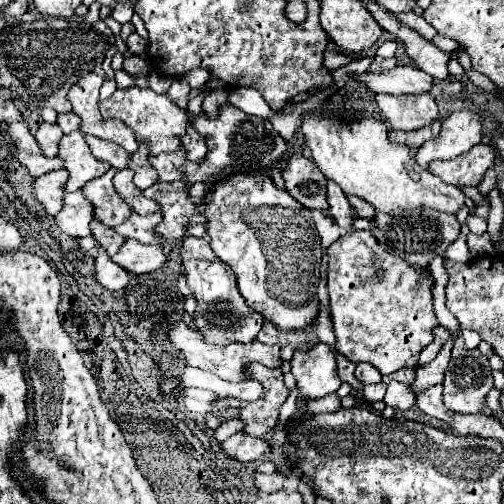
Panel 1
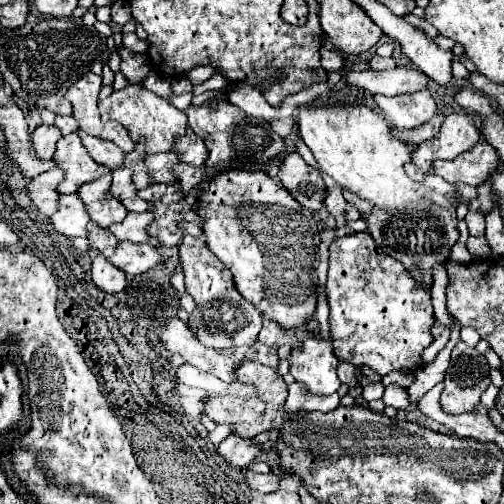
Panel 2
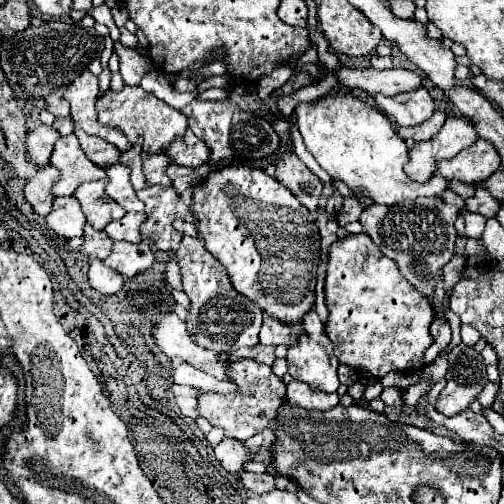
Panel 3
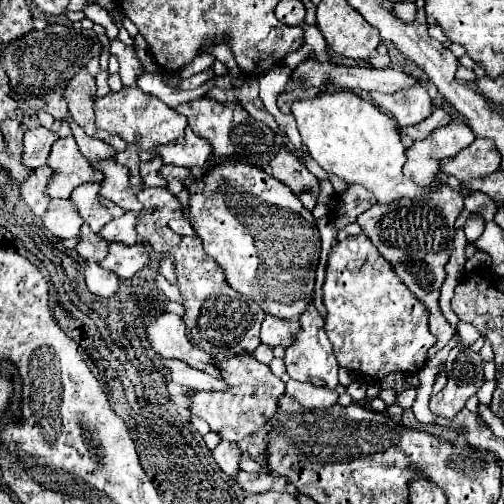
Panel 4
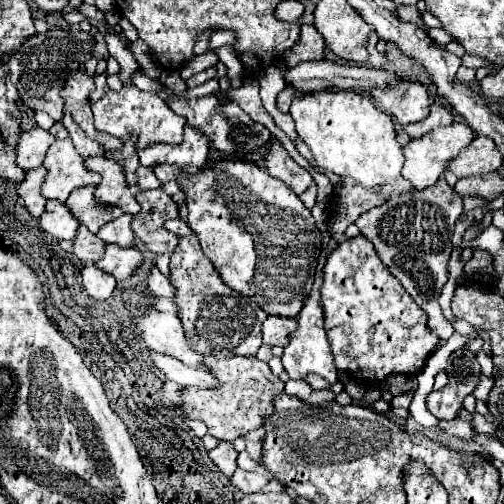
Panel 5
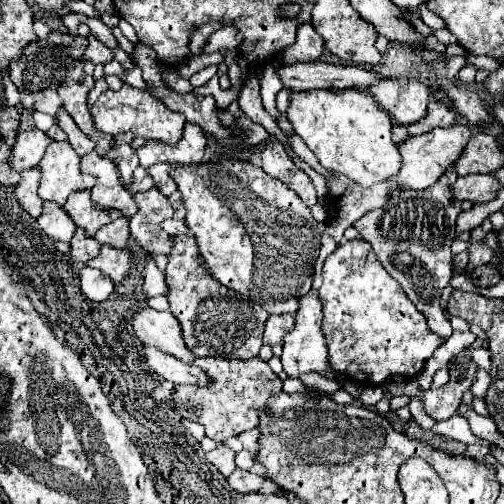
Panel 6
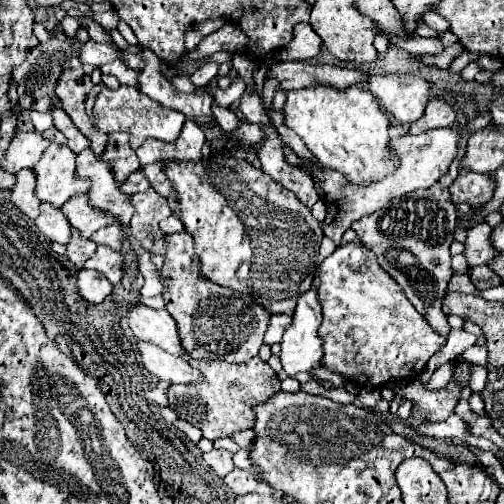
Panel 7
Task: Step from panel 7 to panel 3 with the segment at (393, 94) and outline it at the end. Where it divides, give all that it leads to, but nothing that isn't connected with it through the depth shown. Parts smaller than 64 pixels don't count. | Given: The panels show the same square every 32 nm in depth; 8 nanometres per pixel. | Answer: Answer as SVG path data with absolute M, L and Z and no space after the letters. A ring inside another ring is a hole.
M426 88L400 92L394 96L374 94L376 106L392 120L396 128L418 126L434 114L434 100Z

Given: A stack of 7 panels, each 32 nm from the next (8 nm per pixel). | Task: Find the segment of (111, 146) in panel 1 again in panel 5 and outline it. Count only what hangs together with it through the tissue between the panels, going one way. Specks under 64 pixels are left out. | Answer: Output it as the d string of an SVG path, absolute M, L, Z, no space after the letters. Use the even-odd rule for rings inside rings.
M64 112L60 124L68 130L70 140L74 142L74 148L76 148L76 152L78 152L82 158L84 158L84 156L94 156L94 154L104 154L102 146L100 146L98 142L94 142L92 138L88 138L88 136L80 130L80 126L72 120L72 116L70 116L68 112Z

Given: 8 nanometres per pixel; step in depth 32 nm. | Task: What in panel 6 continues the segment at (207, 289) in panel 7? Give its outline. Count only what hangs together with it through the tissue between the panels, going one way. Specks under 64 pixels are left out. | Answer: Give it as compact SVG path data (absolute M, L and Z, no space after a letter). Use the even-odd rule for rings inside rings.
M174 236L174 246L168 254L164 276L168 286L166 298L170 302L170 312L178 318L184 344L196 358L212 356L226 360L250 360L258 356L264 324L270 314L260 308L256 310L250 300L240 298L238 292L232 292L222 284L216 284L216 280L204 272L204 262L198 256L194 236Z

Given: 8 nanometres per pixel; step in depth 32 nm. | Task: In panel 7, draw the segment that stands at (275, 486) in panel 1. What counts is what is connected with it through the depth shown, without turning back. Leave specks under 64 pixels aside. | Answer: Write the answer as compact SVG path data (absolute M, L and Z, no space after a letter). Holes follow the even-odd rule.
M234 468L228 476L224 476L224 482L226 482L226 486L228 486L236 496L242 496L242 494L254 492L254 488L258 486L260 480L256 480L256 476L254 476L252 472Z

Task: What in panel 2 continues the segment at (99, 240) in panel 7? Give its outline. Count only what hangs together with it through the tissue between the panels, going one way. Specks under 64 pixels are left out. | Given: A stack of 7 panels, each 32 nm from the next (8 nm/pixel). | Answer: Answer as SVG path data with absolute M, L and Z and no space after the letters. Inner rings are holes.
M128 212L128 216L122 222L110 224L108 230L112 236L116 236L118 240L130 240L130 242L150 242L152 238L146 234L146 226L152 222L152 214L144 212L144 214L136 214L136 212Z

